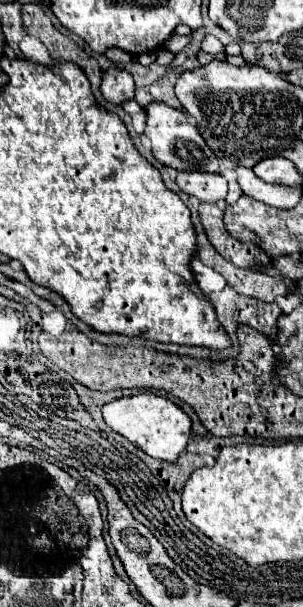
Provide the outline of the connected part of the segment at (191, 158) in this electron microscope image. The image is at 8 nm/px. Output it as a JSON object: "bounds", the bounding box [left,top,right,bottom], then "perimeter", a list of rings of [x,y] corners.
{"bounds":[144,103,222,173],"perimeter":[[[150,103],[146,107],[146,115],[148,115],[148,121],[146,121],[144,135],[152,141],[152,153],[160,163],[176,171],[222,173],[218,157],[208,149],[206,141],[200,137],[200,131],[188,121],[188,117],[182,111],[168,107],[164,103]]]}

